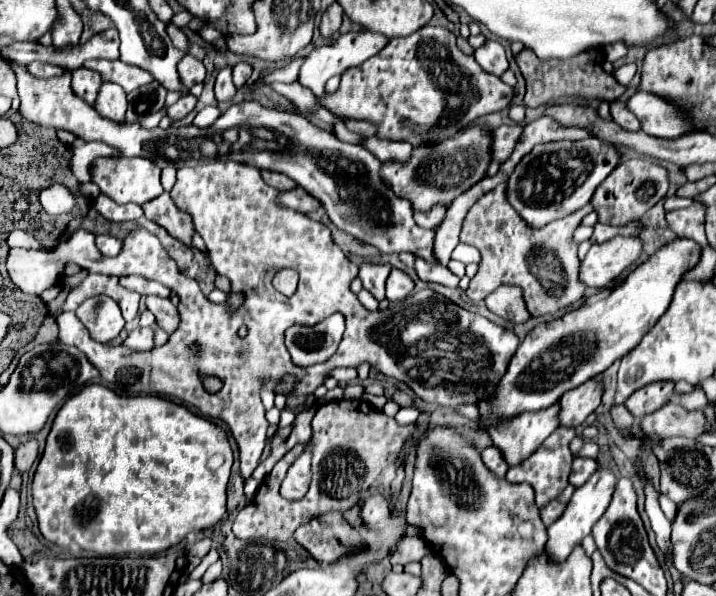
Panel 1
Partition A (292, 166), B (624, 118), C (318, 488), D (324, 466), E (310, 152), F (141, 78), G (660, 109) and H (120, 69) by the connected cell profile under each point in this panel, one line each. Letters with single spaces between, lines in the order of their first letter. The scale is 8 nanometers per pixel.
A E
B
C D
F H
G

